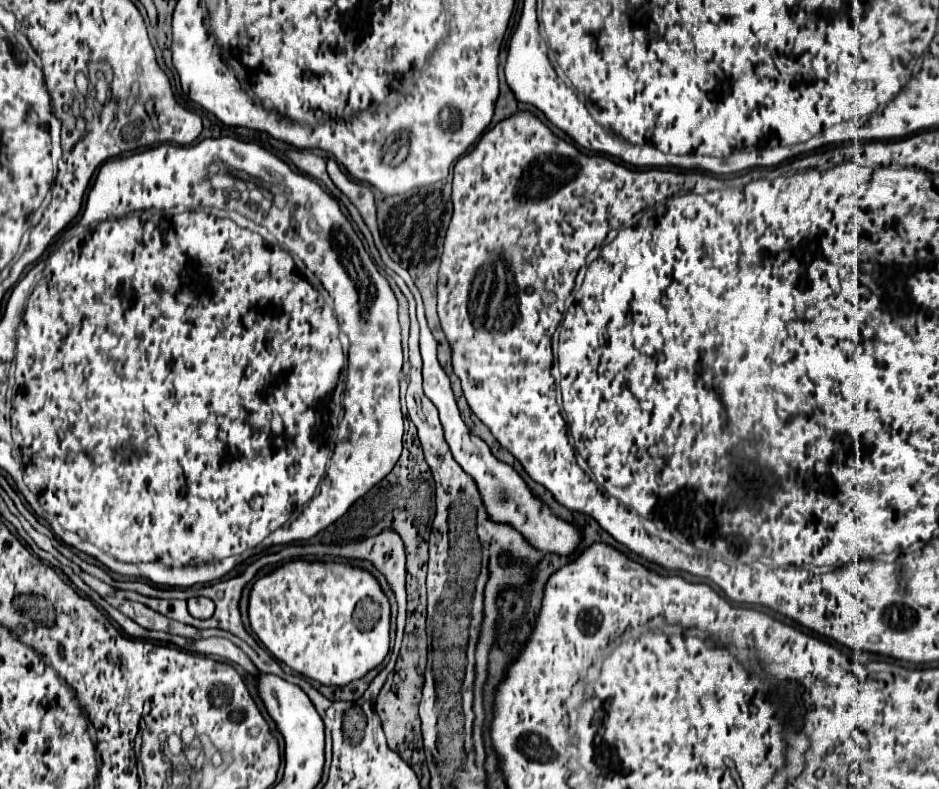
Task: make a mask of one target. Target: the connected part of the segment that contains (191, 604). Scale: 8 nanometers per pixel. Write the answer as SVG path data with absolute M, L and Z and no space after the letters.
M190 597L188 599L188 611L192 617L210 619L210 615L214 613L214 603L208 597Z

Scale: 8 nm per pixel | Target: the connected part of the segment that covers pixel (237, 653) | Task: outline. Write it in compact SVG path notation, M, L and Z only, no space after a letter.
M210 637L210 639L186 639L182 645L184 651L192 651L192 653L200 653L200 655L214 655L214 657L222 657L226 661L238 663L242 669L246 669L250 675L256 675L256 667L254 663L248 659L246 653L242 653L232 641L228 639L220 639L220 637Z

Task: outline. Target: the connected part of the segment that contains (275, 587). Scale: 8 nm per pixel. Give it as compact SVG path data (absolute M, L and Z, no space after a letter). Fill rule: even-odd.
M292 559L280 567L276 567L274 571L270 571L268 575L262 575L250 589L250 599L248 599L248 619L250 619L250 627L252 631L256 633L256 637L264 643L264 647L282 663L286 663L290 669L294 669L296 673L308 677L308 679L314 679L322 685L334 685L334 687L342 687L342 685L348 685L356 679L362 679L368 671L372 671L374 667L378 667L384 657L388 655L390 651L390 599L386 597L386 593L382 591L382 585L378 583L378 579L364 567L356 567L344 559L334 559L334 561L306 561L306 559ZM366 597L372 597L372 601L376 601L380 605L380 619L376 621L376 625L370 629L370 631L360 631L354 621L352 621L352 613L354 613L354 607L358 601L366 599Z

